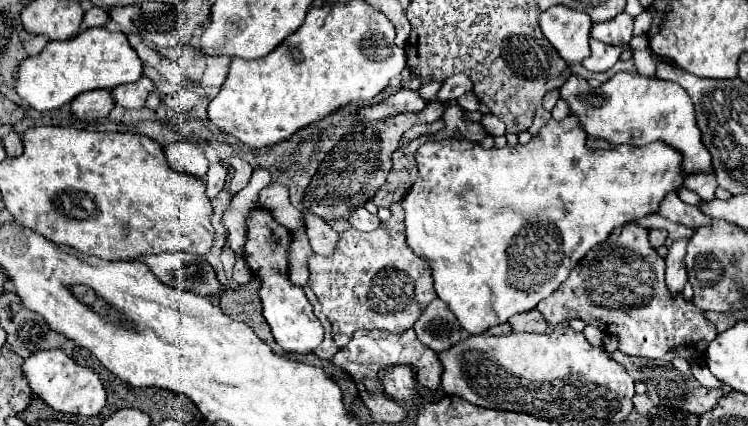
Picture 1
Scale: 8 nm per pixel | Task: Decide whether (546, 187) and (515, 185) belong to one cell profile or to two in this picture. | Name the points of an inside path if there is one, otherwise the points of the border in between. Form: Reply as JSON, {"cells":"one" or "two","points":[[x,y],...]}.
{"cells":"one","points":[[537,171]]}

